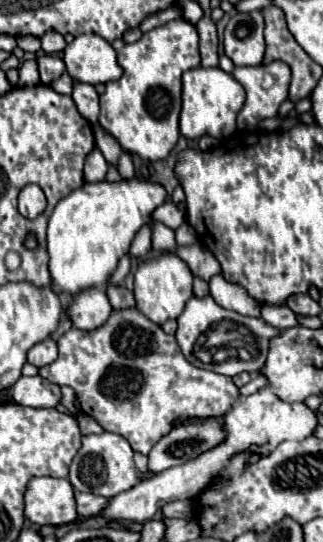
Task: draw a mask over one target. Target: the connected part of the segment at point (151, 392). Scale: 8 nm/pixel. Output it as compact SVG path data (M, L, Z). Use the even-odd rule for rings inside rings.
M135 308L113 310L113 316L107 320L107 324L97 330L71 328L59 338L57 344L59 358L53 364L41 368L39 374L59 386L71 386L85 414L95 418L103 430L125 436L133 452L141 452L145 456L163 436L171 432L175 422L185 422L189 418L221 418L241 398L239 388L229 376L221 376L189 364L177 346L175 336L165 334L159 324L151 322Z

